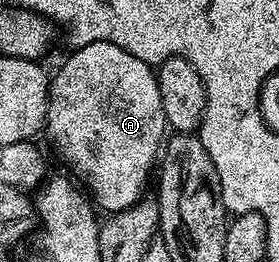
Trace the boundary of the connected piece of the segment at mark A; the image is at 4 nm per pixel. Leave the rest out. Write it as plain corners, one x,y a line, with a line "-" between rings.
92,42
78,46
72,53
58,68
57,75
52,75
44,129
49,132
49,138
53,141
54,148
61,153
62,160
77,173
76,181
88,191
92,201
100,209
102,206
105,212
126,210
140,202
146,193
145,185
148,182
150,185
167,134
156,73
151,69
150,63
131,56
131,52
123,52
123,48
110,42

